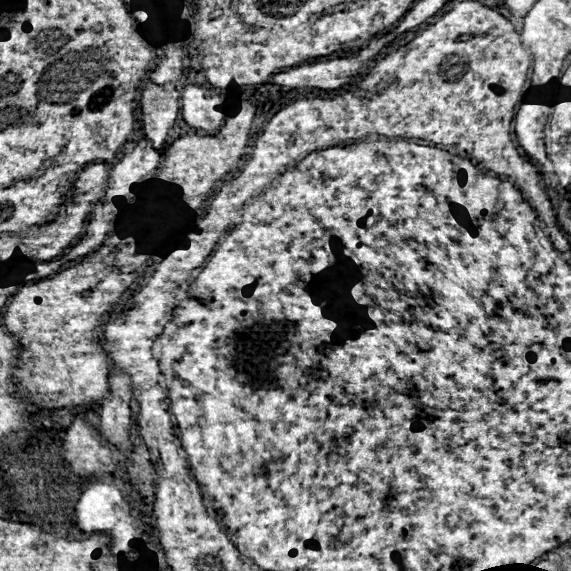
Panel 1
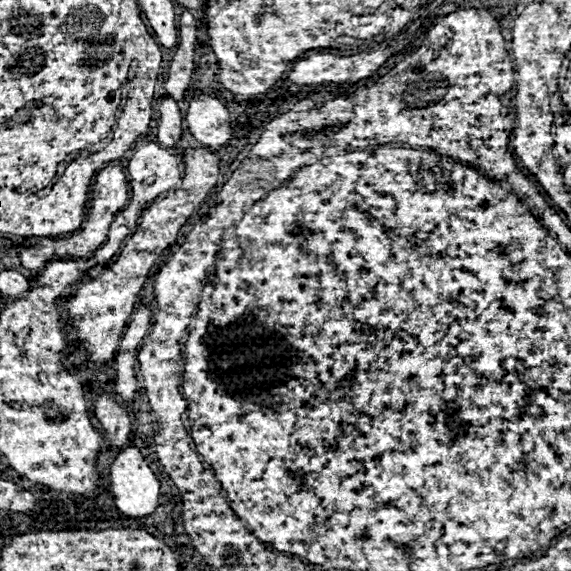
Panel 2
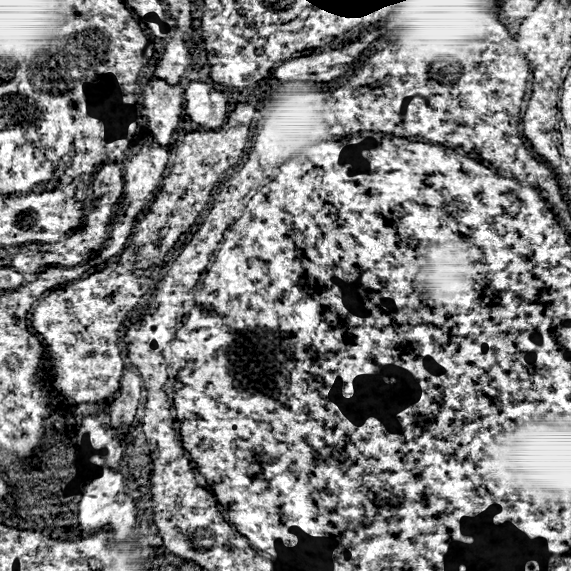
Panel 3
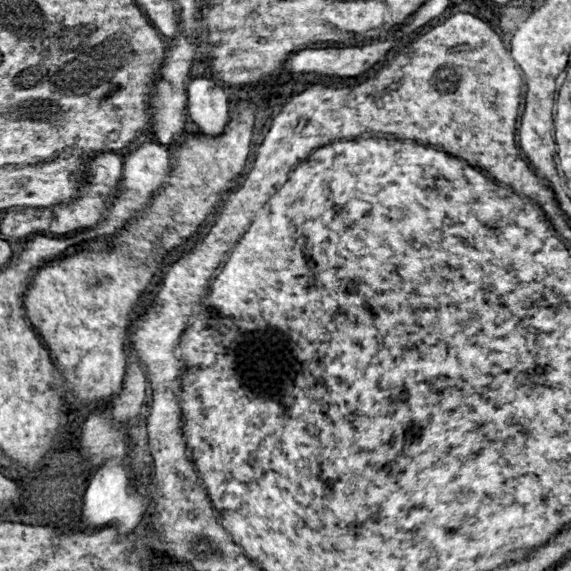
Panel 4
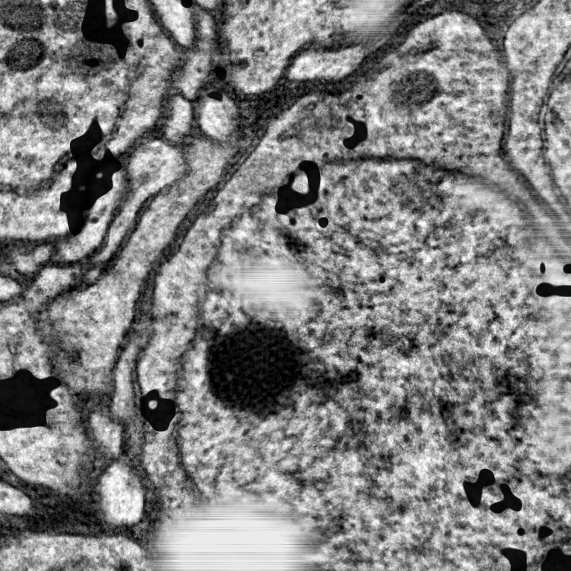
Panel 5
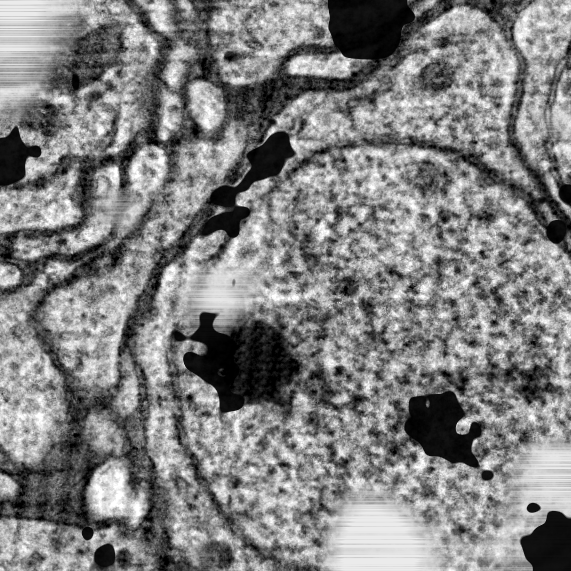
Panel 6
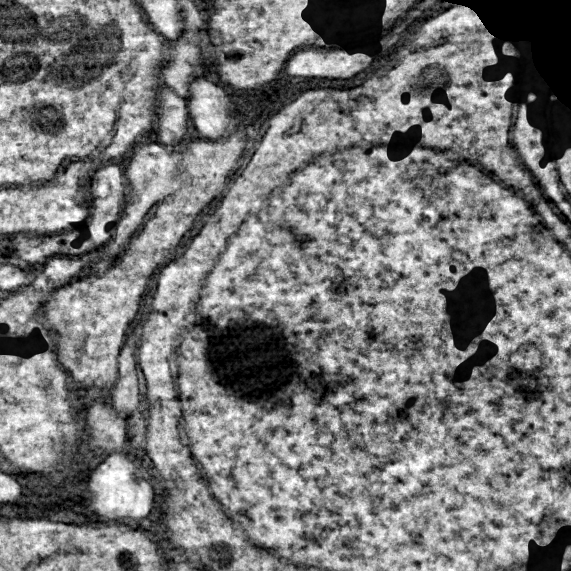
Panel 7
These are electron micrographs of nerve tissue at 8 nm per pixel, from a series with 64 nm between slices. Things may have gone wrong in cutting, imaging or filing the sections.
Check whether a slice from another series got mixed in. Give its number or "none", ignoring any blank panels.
none

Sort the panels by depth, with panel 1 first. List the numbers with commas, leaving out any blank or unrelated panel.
1, 3, 4, 6, 7, 5, 2

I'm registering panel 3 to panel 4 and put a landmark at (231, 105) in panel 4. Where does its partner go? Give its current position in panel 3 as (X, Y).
(230, 107)

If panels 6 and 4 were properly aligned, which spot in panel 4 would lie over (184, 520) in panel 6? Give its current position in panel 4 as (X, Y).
(180, 513)

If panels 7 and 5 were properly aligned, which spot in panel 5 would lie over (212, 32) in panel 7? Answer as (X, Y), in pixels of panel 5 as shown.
(221, 41)

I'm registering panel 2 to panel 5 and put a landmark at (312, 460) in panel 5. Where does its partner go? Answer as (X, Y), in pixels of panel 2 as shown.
(308, 459)

